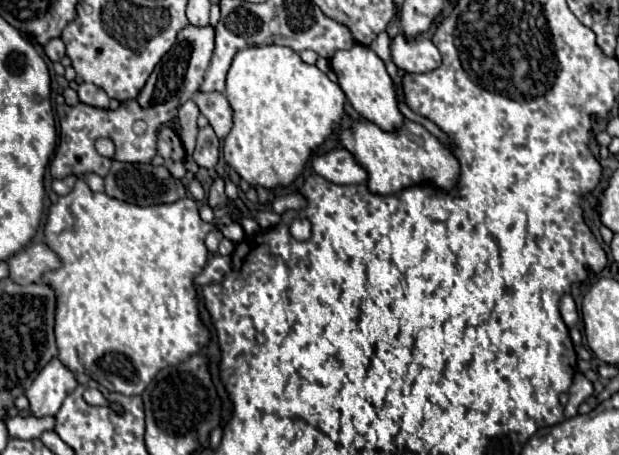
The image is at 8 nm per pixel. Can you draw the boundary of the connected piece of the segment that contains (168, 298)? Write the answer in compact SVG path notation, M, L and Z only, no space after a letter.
M77 178L73 192L67 196L61 196L59 202L49 208L49 218L45 224L47 246L63 260L63 266L59 270L53 270L53 272L45 274L45 278L43 278L43 282L49 282L61 298L61 302L57 302L57 318L55 318L55 338L57 338L61 362L65 362L65 366L69 366L73 372L83 372L83 374L91 376L95 382L103 384L109 392L121 392L121 394L131 396L131 394L141 394L159 370L181 364L187 358L191 358L193 354L197 354L201 348L205 348L211 342L211 332L199 318L199 292L193 284L193 278L207 264L209 250L205 246L205 236L209 230L211 230L211 224L207 224L199 218L197 202L192 197L181 198L173 204L161 204L161 206L135 206L135 204L127 204L127 202L109 198L103 192L91 192L89 186L85 184L85 180Z

